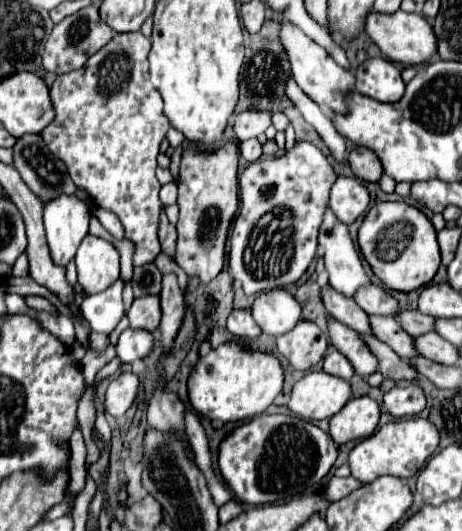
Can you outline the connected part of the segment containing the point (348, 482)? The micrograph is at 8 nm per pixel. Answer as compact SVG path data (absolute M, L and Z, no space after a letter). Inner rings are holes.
M333 477L329 485L325 487L325 495L331 501L339 501L343 495L349 495L351 491L359 489L363 483L359 483L355 477Z

